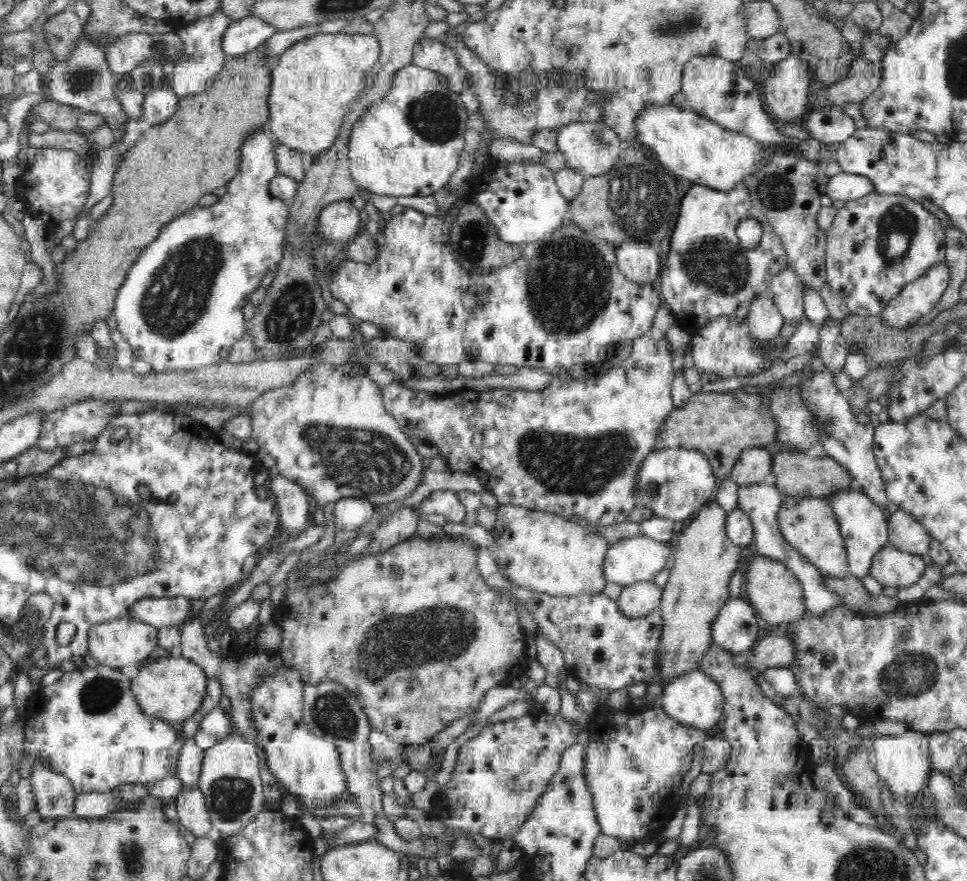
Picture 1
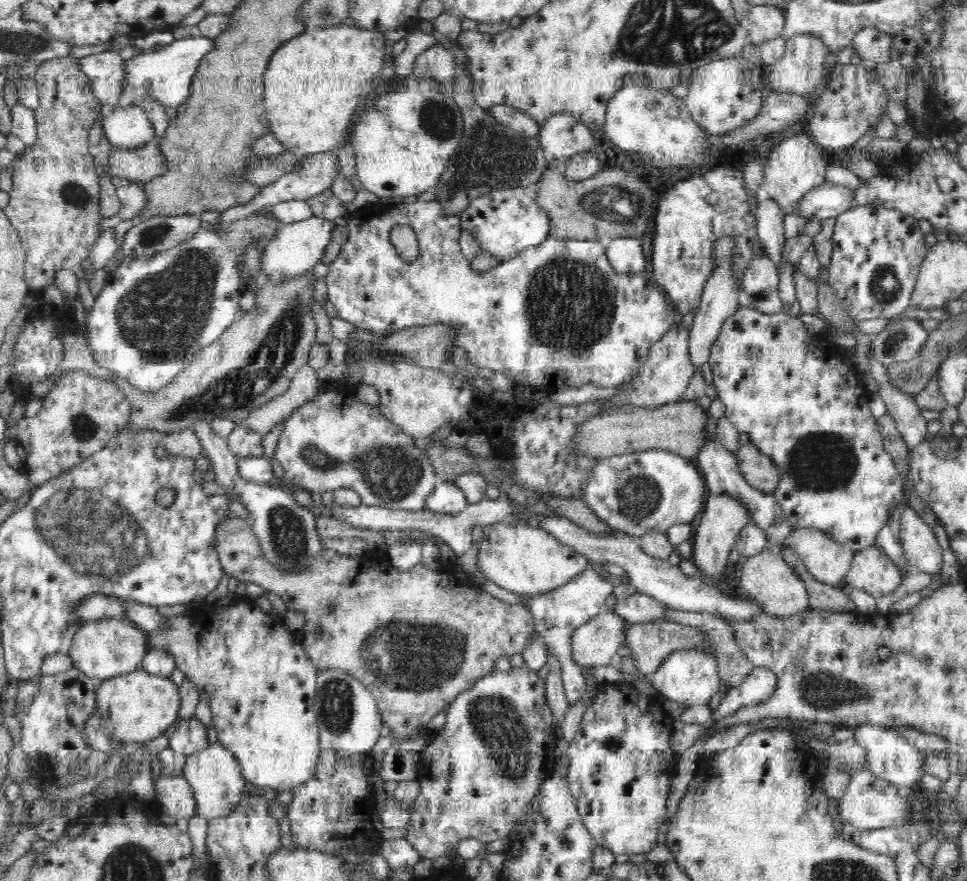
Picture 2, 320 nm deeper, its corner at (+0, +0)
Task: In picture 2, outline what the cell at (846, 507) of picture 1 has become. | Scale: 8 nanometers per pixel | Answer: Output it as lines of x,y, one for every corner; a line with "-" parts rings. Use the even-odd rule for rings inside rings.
741,306
727,322
724,322
720,335
712,344
708,369
713,372
712,384
717,390
718,398
726,407
725,418
728,418
740,433
748,436
750,442
762,454
769,456
776,465
779,481
772,494
780,505
785,521
790,524
791,530
800,530
800,528
820,529
828,533
838,544
857,552
875,545
880,530
888,522
892,504
893,506
896,504
908,505
907,493
890,453
884,449
884,441
882,441
877,420
868,406
870,392
862,386
859,370
851,361
844,362
840,358
826,354
826,348
822,348
822,346
826,346
827,338
829,338
829,334
826,331
817,334
808,330
800,316
790,316
785,311
763,314
754,310
752,306

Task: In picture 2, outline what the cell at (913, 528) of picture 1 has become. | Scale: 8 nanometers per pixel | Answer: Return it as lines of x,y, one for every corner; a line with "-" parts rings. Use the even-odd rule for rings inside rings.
909,506
903,508
900,520
900,542
904,556
914,571
940,574
943,566
942,547
933,528

